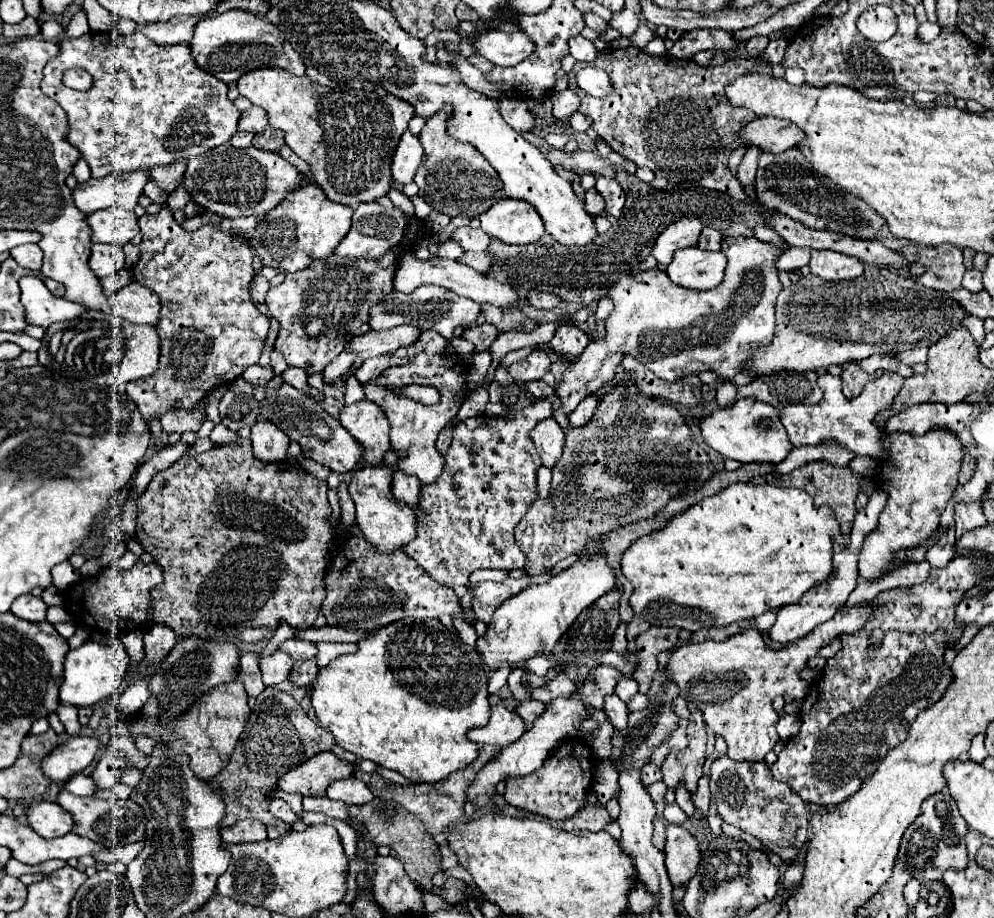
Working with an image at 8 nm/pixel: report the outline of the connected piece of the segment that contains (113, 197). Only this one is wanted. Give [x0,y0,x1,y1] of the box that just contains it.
[72,170,148,214]

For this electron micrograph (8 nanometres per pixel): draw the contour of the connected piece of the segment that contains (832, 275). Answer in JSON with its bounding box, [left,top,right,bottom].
[810,250,864,280]

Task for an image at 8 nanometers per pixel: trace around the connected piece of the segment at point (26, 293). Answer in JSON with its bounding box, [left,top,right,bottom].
[20,276,86,328]

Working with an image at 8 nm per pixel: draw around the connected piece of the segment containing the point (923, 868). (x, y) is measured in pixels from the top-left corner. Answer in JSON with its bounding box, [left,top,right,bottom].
[898,792,968,882]

